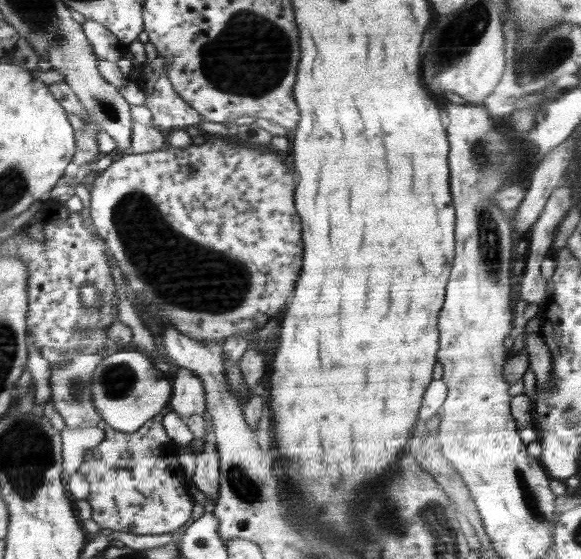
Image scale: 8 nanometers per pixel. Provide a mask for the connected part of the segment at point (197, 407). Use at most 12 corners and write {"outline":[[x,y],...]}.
{"outline":[[177,371],[170,406],[184,421],[205,413],[202,380]]}

